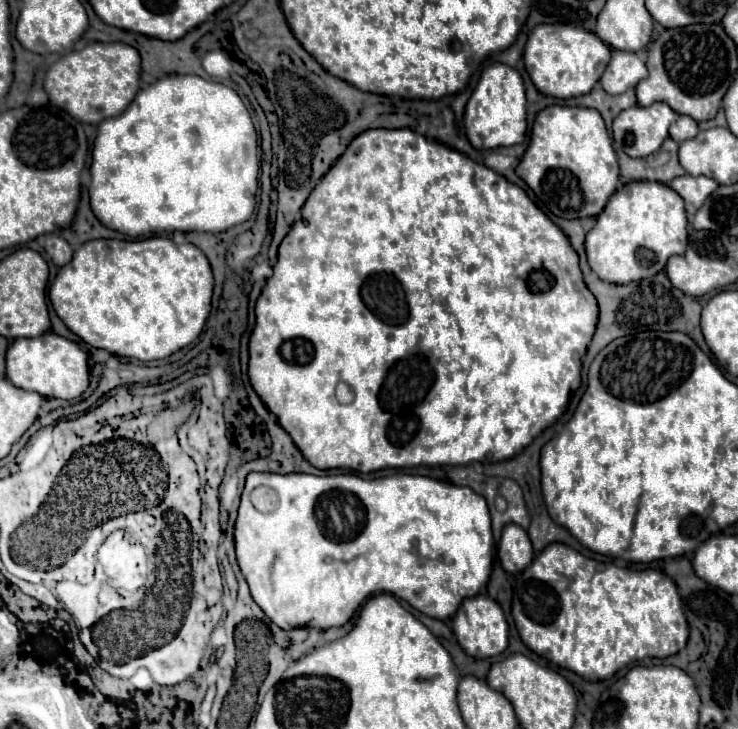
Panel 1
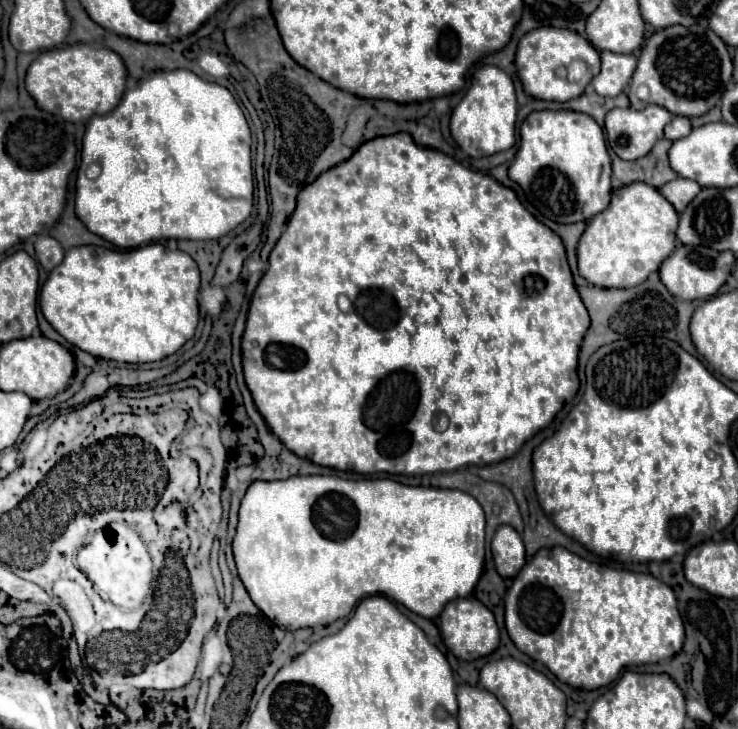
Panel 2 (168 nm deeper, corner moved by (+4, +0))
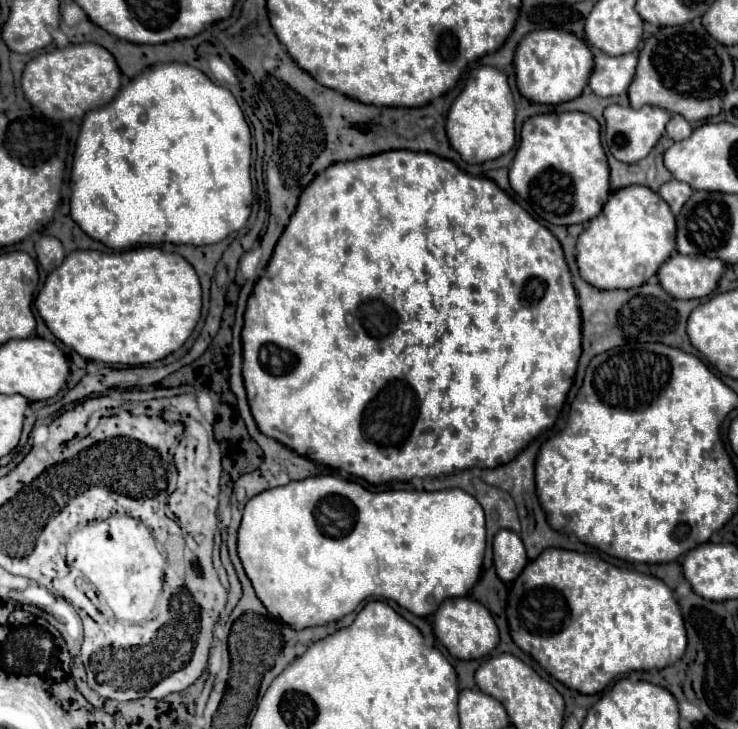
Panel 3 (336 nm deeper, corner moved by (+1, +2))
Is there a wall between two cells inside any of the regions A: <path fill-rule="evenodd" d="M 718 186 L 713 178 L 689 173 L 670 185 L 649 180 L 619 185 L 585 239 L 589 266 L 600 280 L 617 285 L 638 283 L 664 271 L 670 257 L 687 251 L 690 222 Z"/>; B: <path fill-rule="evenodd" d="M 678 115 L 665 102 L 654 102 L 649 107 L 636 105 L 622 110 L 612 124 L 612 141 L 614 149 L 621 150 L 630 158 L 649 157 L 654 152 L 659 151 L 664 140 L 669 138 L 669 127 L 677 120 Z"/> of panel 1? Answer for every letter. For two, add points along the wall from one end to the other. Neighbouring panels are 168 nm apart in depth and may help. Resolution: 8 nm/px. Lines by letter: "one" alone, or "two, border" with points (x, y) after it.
A: two, border (670, 185), (683, 202), (689, 222)
B: one

